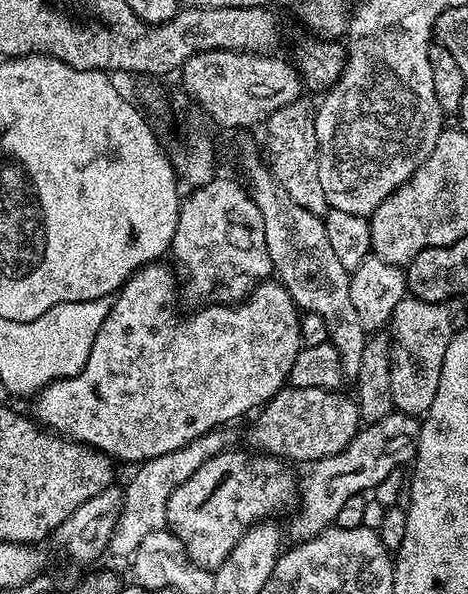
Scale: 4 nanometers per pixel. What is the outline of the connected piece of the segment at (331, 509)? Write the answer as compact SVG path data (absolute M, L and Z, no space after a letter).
M395 410L392 414L388 414L388 418L380 418L380 422L366 424L354 435L352 442L348 442L348 446L340 450L340 454L332 454L323 460L313 461L309 465L310 473L300 480L300 495L296 500L296 508L299 508L299 512L290 520L291 541L301 542L316 538L325 528L334 524L336 514L340 514L340 509L344 507L344 502L348 502L348 498L369 493L369 488L384 483L401 464L409 465L418 455L421 429L422 422L419 417Z

